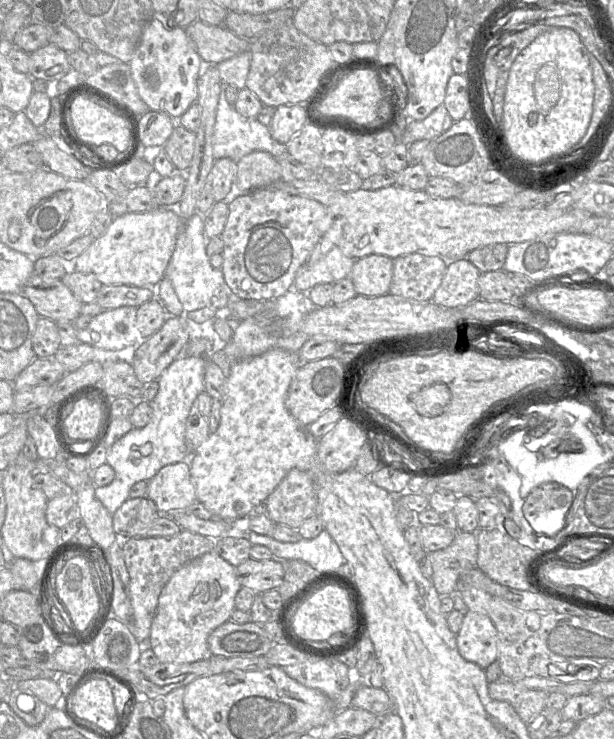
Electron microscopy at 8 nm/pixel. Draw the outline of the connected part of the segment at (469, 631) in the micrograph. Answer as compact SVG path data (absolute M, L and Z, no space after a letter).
M467 611L456 640L460 655L483 669L497 659L497 629L485 614Z

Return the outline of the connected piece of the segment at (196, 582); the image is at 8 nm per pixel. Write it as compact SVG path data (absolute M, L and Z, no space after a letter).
M214 551L176 570L161 591L151 624L149 647L158 661L164 664L184 664L211 656L208 637L214 629L230 620L235 610L236 594L241 588L236 567Z

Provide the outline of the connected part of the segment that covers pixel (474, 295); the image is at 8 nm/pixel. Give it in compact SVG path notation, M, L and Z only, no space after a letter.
M467 258L448 265L432 302L437 305L456 308L479 298L478 279L481 271Z

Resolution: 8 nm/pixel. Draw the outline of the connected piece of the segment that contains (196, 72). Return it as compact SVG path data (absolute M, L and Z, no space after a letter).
M153 17L144 29L129 67L138 93L149 110L162 111L173 119L179 119L196 102L198 78L204 69L204 63L184 28L167 29L159 18Z

